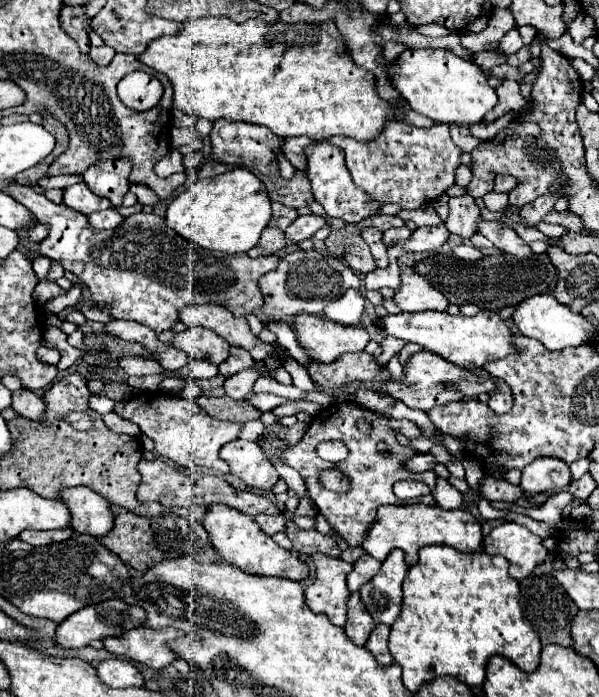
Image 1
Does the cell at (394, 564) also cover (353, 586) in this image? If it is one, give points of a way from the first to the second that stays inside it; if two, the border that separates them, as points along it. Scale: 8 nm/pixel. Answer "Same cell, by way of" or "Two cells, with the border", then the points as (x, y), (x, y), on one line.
Two cells, with the border (359, 592), (360, 588), (364, 584), (367, 584), (370, 580), (372, 580), (374, 576), (376, 576), (378, 572), (380, 572), (381, 563)

